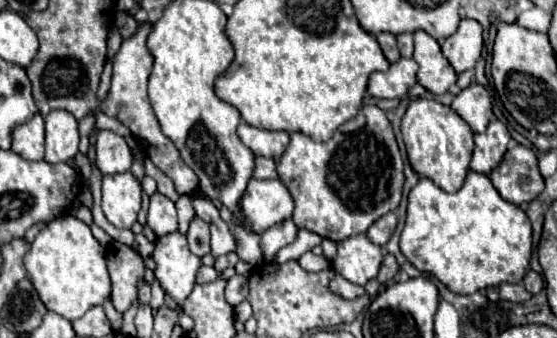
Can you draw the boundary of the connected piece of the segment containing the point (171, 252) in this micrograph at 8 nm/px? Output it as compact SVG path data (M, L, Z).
M179 232L157 238L153 258L157 262L155 278L163 292L181 306L195 286L195 274L201 266L201 258L191 254L187 238Z

